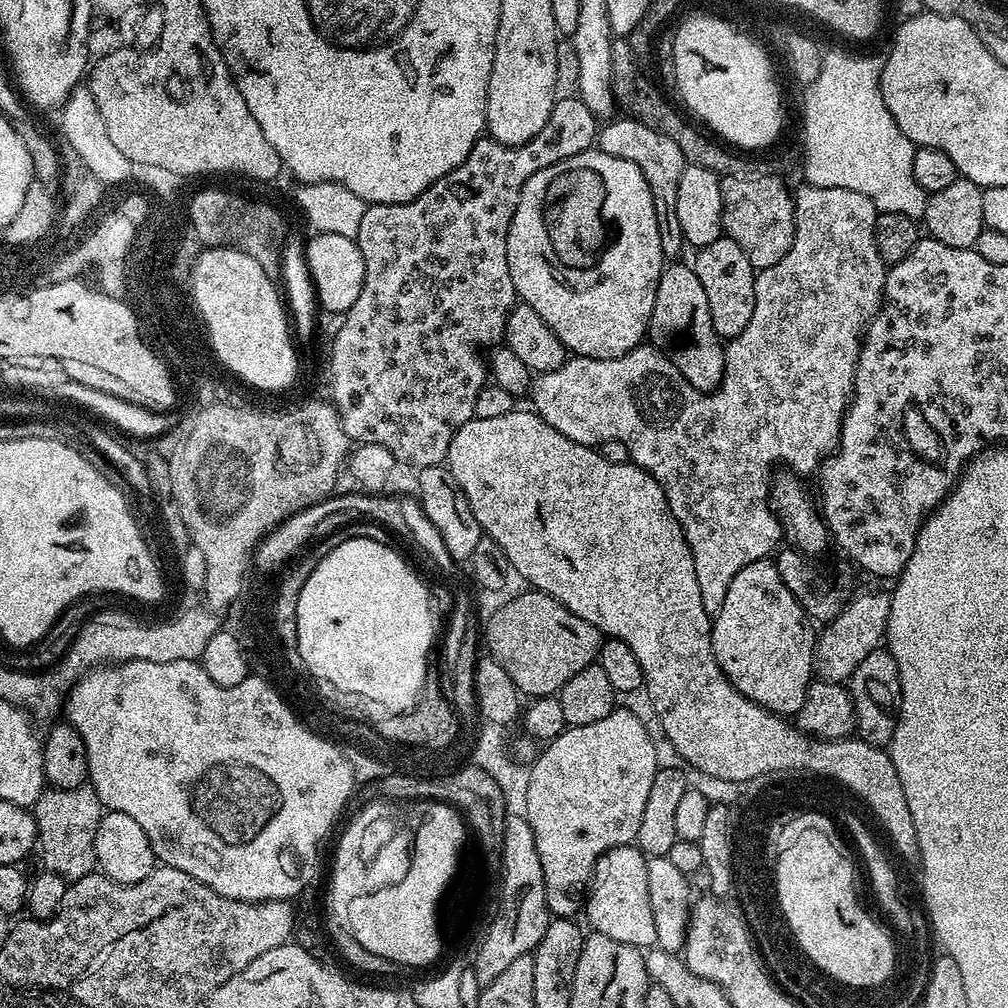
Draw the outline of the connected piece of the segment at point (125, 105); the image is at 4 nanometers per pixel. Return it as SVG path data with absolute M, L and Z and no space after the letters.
M199 15L196 16L192 16L186 19L184 24L178 25L176 32L170 33L168 40L162 41L153 52L131 52L133 49L125 46L114 50L114 54L101 57L97 61L98 66L92 72L94 80L90 81L91 79L89 79L86 86L94 94L94 102L98 102L98 114L102 114L102 122L106 122L106 130L110 133L110 142L114 142L114 146L118 146L118 150L122 150L122 154L126 154L126 158L130 158L133 165L145 164L148 168L161 168L164 172L173 172L174 175L183 176L183 178L190 178L197 170L210 170L211 167L243 166L246 174L258 182L272 180L279 172L282 172L278 154L274 150L274 146L270 146L270 142L266 142L266 134L262 134L262 126L258 126L258 122L254 122L254 114L250 114L250 106L246 106L246 98L242 98L226 62L218 50L210 26L207 22L202 22Z

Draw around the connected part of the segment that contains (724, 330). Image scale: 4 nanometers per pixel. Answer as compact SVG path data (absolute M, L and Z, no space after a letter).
M721 234L710 246L695 253L694 269L709 302L714 330L721 338L731 338L742 334L754 314L754 286L757 269L752 267L750 258L742 254L742 246L726 235Z

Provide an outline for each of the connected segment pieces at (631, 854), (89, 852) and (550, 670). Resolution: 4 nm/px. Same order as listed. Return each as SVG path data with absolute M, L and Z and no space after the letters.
M632 844L611 848L600 857L582 905L591 931L606 934L606 938L614 938L614 942L626 942L641 950L648 950L656 944L654 910L650 910L650 890L646 887L647 865L648 857Z
M90 784L74 790L46 788L33 801L32 813L36 822L37 843L42 850L43 867L56 873L66 882L86 877L96 868L96 838L104 807Z
M529 590L505 599L482 624L487 655L510 674L510 682L528 698L554 696L586 666L597 663L602 634L586 618L578 618L562 602L544 592Z

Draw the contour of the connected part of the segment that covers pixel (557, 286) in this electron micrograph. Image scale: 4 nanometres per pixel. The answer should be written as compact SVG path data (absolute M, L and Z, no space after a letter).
M589 150L582 153L574 154L568 160L560 161L550 168L540 169L528 180L528 184L522 186L521 197L518 198L518 206L514 210L514 218L512 224L508 227L508 241L506 242L506 258L510 266L510 278L514 282L514 290L517 297L523 303L530 306L530 310L534 310L538 314L538 318L542 318L542 322L546 322L546 326L550 326L550 330L554 330L554 334L561 342L563 342L565 349L569 353L585 356L586 358L598 358L605 360L606 358L618 358L623 352L629 352L633 346L641 343L640 335L643 337L648 330L649 313L654 310L654 300L656 292L656 283L658 274L664 271L666 267L666 257L662 250L662 242L656 238L656 215L654 214L654 202L648 199L648 187L646 186L646 178L640 176L640 169L634 168L630 162L625 160L616 160L614 154L606 154L599 150Z

